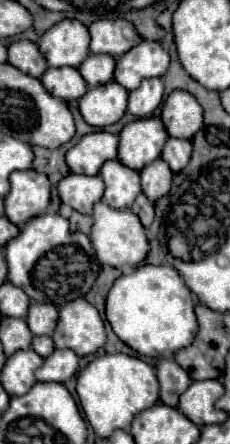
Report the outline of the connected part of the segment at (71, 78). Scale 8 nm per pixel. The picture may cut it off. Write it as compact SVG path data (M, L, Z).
M63 66L63 68L47 68L45 74L41 76L41 82L45 88L63 100L79 100L87 92L85 80L81 80L81 74L73 66Z

